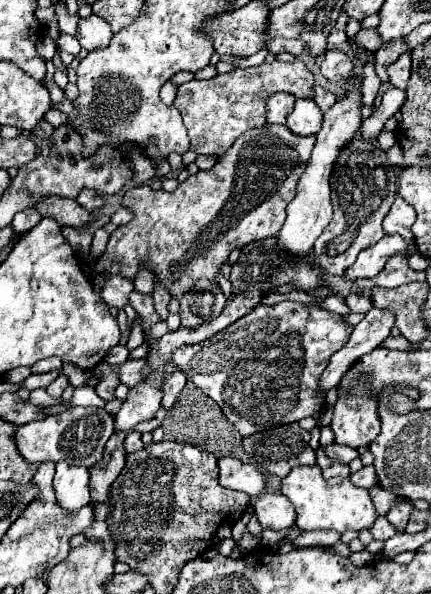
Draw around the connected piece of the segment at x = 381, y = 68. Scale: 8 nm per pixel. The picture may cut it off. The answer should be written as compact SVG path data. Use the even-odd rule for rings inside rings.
M396 40L396 44L390 44L388 48L380 48L376 52L376 64L374 64L375 71L381 80L381 84L385 85L389 83L389 76L387 74L387 68L406 50L406 44L404 40Z

